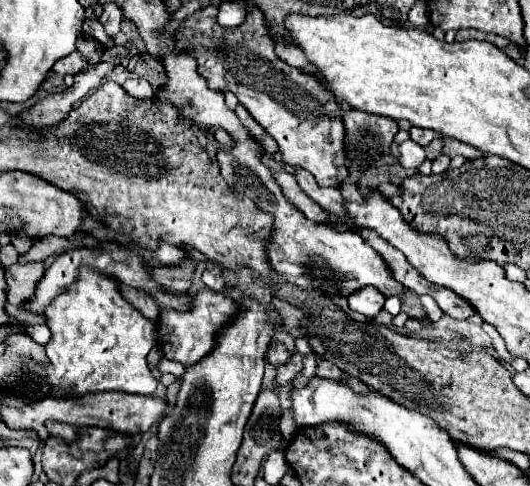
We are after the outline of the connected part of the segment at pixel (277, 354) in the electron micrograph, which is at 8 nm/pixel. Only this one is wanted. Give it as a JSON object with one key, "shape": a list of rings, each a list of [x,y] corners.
{"shape":[[[275,342],[275,344],[269,344],[267,352],[265,352],[265,360],[271,364],[271,366],[281,366],[281,364],[287,364],[291,358],[291,352],[285,348],[283,342]]]}

